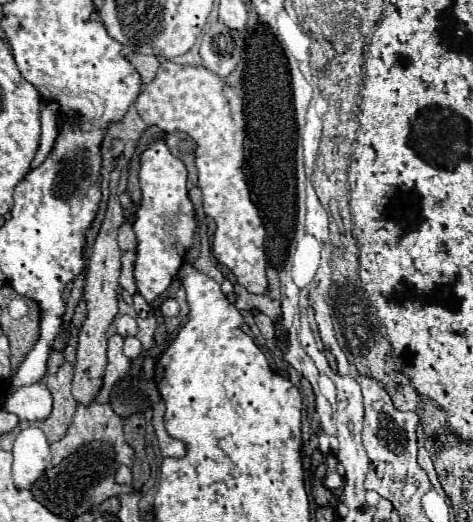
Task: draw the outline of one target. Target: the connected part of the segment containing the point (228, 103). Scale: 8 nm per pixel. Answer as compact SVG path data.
M163 61L155 79L137 97L135 107L147 127L157 125L165 133L183 131L197 143L195 167L203 191L203 211L217 223L211 247L213 255L249 293L265 295L269 289L265 275L265 227L257 205L251 201L251 191L243 173L245 115L241 87L227 87L225 97L225 79L217 77L203 65L177 65Z

